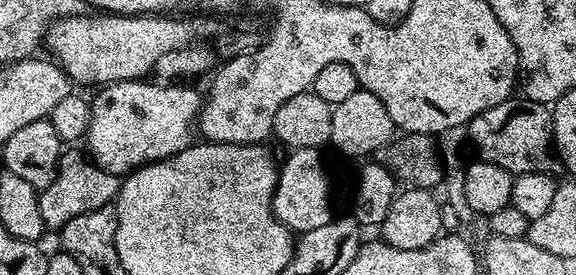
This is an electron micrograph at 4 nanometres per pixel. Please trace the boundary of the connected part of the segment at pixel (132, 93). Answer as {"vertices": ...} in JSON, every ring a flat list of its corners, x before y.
{"vertices":[[142,79,106,84,96,92,99,94,95,101,93,97,90,102,86,152,105,171,116,175,133,173,140,165,164,161,192,144,193,118,201,105,201,93,186,89,183,83,167,83,162,89,149,82]]}

